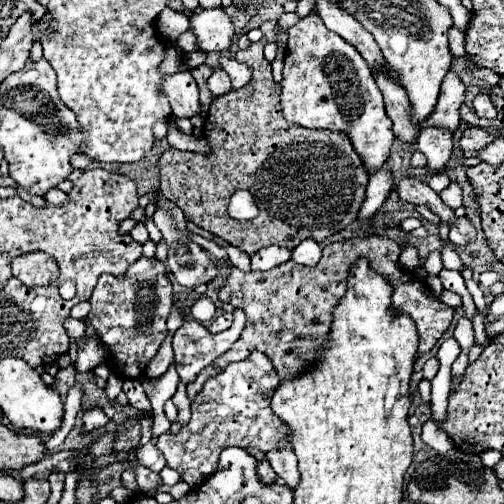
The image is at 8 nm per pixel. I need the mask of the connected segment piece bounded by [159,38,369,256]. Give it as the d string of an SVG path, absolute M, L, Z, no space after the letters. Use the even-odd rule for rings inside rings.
M267 38L251 44L247 50L237 50L235 60L247 64L253 72L251 82L243 88L231 88L227 94L215 96L209 108L209 114L203 124L203 138L209 140L211 152L183 152L167 148L159 156L159 176L161 192L179 204L185 212L185 218L199 228L211 232L217 238L223 238L231 246L241 248L249 256L257 250L277 244L283 248L295 248L301 240L311 238L315 242L325 240L327 236L349 226L359 212L359 206L365 198L365 188L369 174L363 168L359 154L355 152L349 136L345 132L333 130L309 130L303 126L289 124L279 112L279 84L271 76L271 64L263 56ZM237 190L249 190L259 206L259 216L253 220L235 220L229 216L227 206L231 196Z

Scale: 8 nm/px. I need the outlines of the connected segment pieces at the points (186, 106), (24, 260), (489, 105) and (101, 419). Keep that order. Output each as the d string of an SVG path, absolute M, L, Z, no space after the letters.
M189 70L165 74L163 92L171 104L173 116L191 118L193 114L199 114L199 88Z
M35 250L17 256L11 262L11 272L25 286L47 286L57 280L59 266L47 252Z
M489 94L477 96L473 100L473 108L475 108L477 116L481 116L481 118L495 118L497 116L497 108L495 108L495 104L493 104L493 100L491 100Z
M93 408L93 410L87 410L87 412L85 412L83 430L89 432L89 430L93 430L93 428L101 428L101 426L105 426L107 422L109 422L109 418L105 416L105 412L99 410L99 408Z

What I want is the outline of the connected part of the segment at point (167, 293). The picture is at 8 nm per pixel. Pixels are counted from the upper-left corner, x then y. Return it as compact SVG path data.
M139 258L125 272L123 280L111 274L103 274L93 290L89 304L91 312L87 316L87 324L97 330L99 340L107 348L113 372L119 378L141 378L167 336L165 320L173 306L173 286L165 266L157 260L151 262Z

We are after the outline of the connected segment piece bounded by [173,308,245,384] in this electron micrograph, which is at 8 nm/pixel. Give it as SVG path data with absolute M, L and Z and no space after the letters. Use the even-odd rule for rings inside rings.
M235 308L233 310L233 326L231 328L227 328L227 330L223 330L223 332L217 332L217 334L213 334L213 332L209 332L201 322L197 322L197 320L185 320L183 322L183 326L175 332L175 336L173 336L173 350L175 350L175 362L177 362L177 372L179 372L179 376L181 376L181 380L187 384L187 382L191 382L191 380L195 380L195 376L205 368L205 366L209 366L217 356L221 356L223 352L227 352L233 344L235 344L235 340L237 340L237 336L243 332L243 326L245 326L245 312L243 310L239 310L239 308Z

